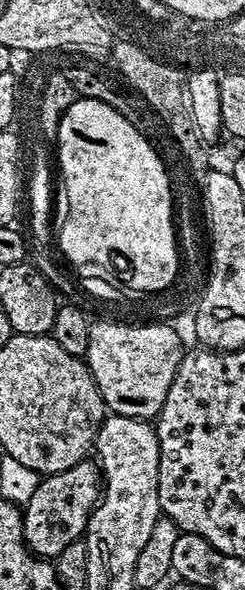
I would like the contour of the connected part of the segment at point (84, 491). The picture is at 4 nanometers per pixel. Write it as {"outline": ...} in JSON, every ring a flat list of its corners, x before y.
{"outline":[[92,459,79,461,66,471,49,473,23,506,24,538,37,557,55,559,70,543,85,536,90,515,102,496,102,474]]}

